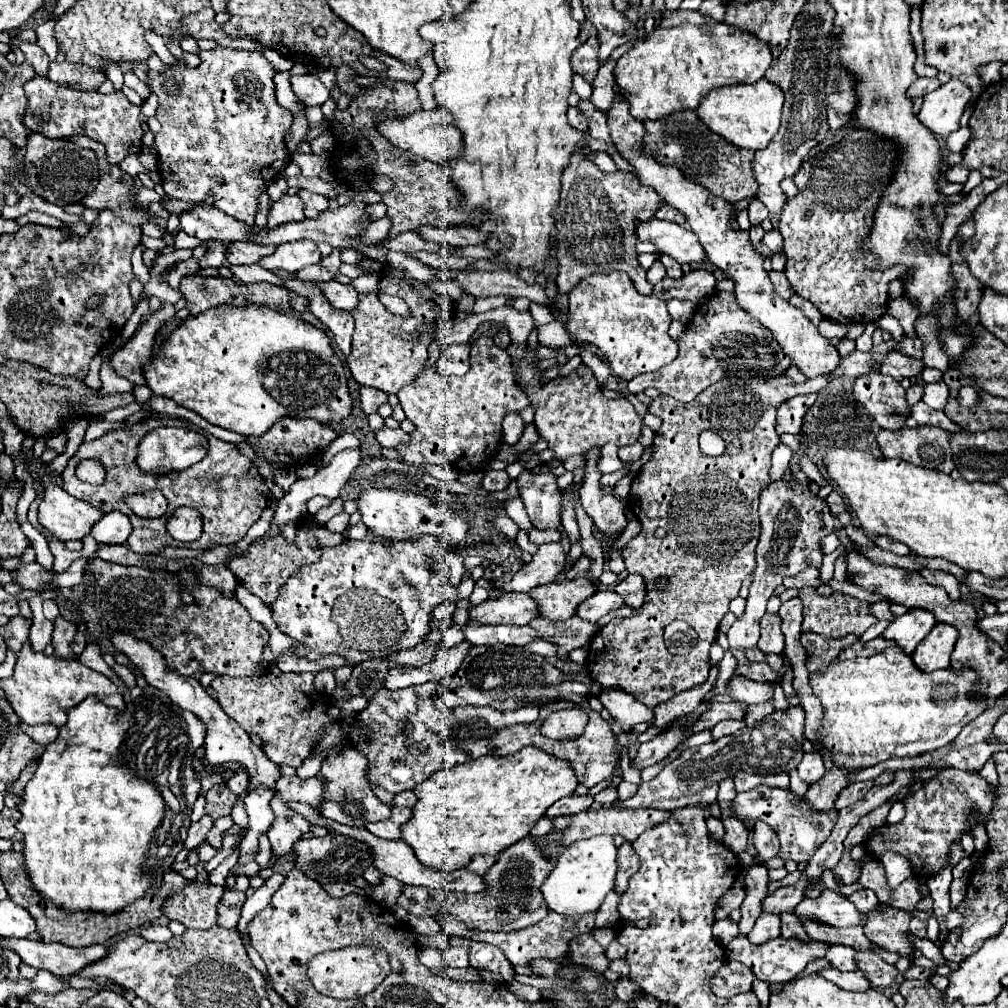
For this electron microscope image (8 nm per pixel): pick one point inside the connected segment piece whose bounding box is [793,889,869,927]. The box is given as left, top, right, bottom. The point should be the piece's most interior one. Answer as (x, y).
(832, 909)

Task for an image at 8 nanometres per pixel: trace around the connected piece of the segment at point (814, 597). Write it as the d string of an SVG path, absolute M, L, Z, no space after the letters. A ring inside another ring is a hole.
M801 587L799 599L803 601L803 631L813 631L829 639L843 639L845 635L863 635L871 625L877 623L877 619L871 615L869 601L855 599L847 593L833 591L831 595L819 595L815 587Z

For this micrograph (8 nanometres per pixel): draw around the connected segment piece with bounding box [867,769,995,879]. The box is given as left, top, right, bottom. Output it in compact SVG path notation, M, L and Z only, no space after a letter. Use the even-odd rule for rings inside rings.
M945 769L931 777L917 795L905 797L905 819L897 825L883 825L867 839L867 851L875 857L881 857L883 851L897 851L905 855L913 867L915 877L929 879L947 865L947 851L953 841L957 841L967 829L967 817L971 811L981 811L981 823L985 823L995 793L989 791L989 783L971 771Z

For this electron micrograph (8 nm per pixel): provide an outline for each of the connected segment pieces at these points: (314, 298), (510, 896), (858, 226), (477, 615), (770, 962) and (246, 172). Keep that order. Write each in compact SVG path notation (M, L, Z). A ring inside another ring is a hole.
M274 270L273 273L283 280L285 287L309 301L307 309L323 325L327 325L327 329L333 333L335 345L341 349L341 353L349 355L349 351L351 351L351 335L353 335L353 317L349 313L345 313L345 311L337 311L337 309L329 307L329 303L325 303L325 295L321 295L321 291L317 291L317 287L313 287L311 281L299 281L294 276L294 273L284 270Z
M531 837L517 841L513 847L505 849L495 865L489 869L485 879L489 879L489 887L493 891L485 891L485 895L469 895L469 893L447 893L447 891L433 891L427 887L405 887L403 895L397 899L401 907L405 907L413 915L427 915L433 917L437 911L449 911L457 919L461 919L469 929L477 931L513 931L533 925L541 917L549 913L541 899L541 883L545 875L553 869L553 863L543 855L537 843Z
M853 129L841 141L833 143L813 159L805 161L797 171L797 175L793 177L799 193L793 199L787 199L779 221L779 233L783 237L783 253L787 257L785 275L793 291L799 297L811 301L831 321L837 323L877 321L887 313L889 283L905 275L903 265L879 271L867 269L863 263L863 255L859 253L859 241L869 235L869 229L873 227L875 209L879 207L881 197L885 195L887 187L895 177L899 165L897 151L899 149L895 143L891 143L891 139L875 135L869 129Z
M505 593L469 609L469 617L481 625L529 625L531 619L539 617L539 607L527 593Z
M735 937L729 947L727 947L727 957L729 959L735 959L735 961L741 961L743 965L747 965L757 979L761 981L767 981L767 983L787 983L791 981L793 977L797 977L805 965L809 961L815 961L815 959L821 959L827 951L827 943L803 943L803 941L797 941L797 939L773 939L761 947L749 943L745 937Z
M217 47L215 51L201 51L199 57L201 65L197 69L183 67L181 63L173 65L173 79L181 83L175 95L163 89L163 81L167 81L171 73L149 73L151 89L159 95L155 117L161 121L161 131L155 135L155 145L159 151L157 167L163 179L163 189L167 195L183 201L201 201L205 195L213 193L215 207L253 227L259 209L259 195L291 161L291 155L285 149L285 133L293 123L293 115L277 103L273 83L277 71L261 53Z

